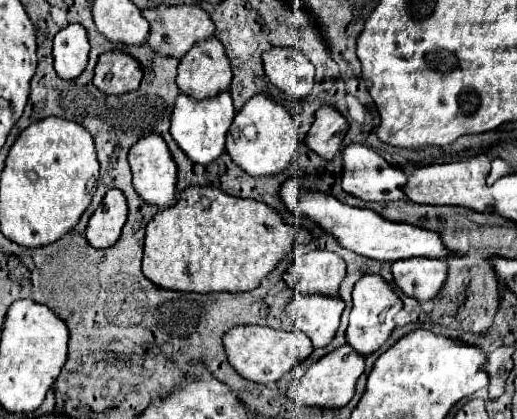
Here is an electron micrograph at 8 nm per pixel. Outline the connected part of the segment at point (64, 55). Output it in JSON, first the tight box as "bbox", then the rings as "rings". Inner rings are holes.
{"bbox":[53,24,89,80],"rings":[[[69,24],[67,28],[57,32],[53,60],[55,72],[63,80],[73,80],[85,70],[89,60],[89,42],[87,32],[81,24]]]}

